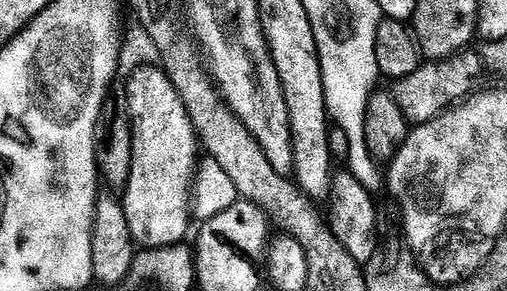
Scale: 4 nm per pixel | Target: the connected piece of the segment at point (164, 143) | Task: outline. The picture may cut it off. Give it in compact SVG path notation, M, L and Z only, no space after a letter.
M144 65L128 77L124 85L124 105L128 108L126 118L131 125L132 166L124 190L122 212L128 224L129 235L137 246L164 249L179 246L188 233L190 202L193 200L194 178L198 170L198 138L187 108L171 79L160 67L151 69Z

